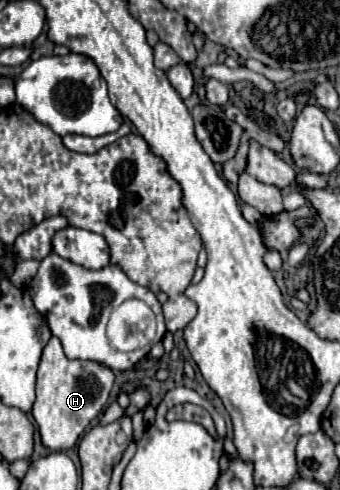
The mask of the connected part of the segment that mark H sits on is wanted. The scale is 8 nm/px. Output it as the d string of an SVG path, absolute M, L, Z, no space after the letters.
M51 336L41 356L37 372L37 400L31 410L41 432L41 442L51 450L73 448L87 424L91 424L99 412L103 412L113 382L115 374L111 368L91 360L69 360L59 338Z

